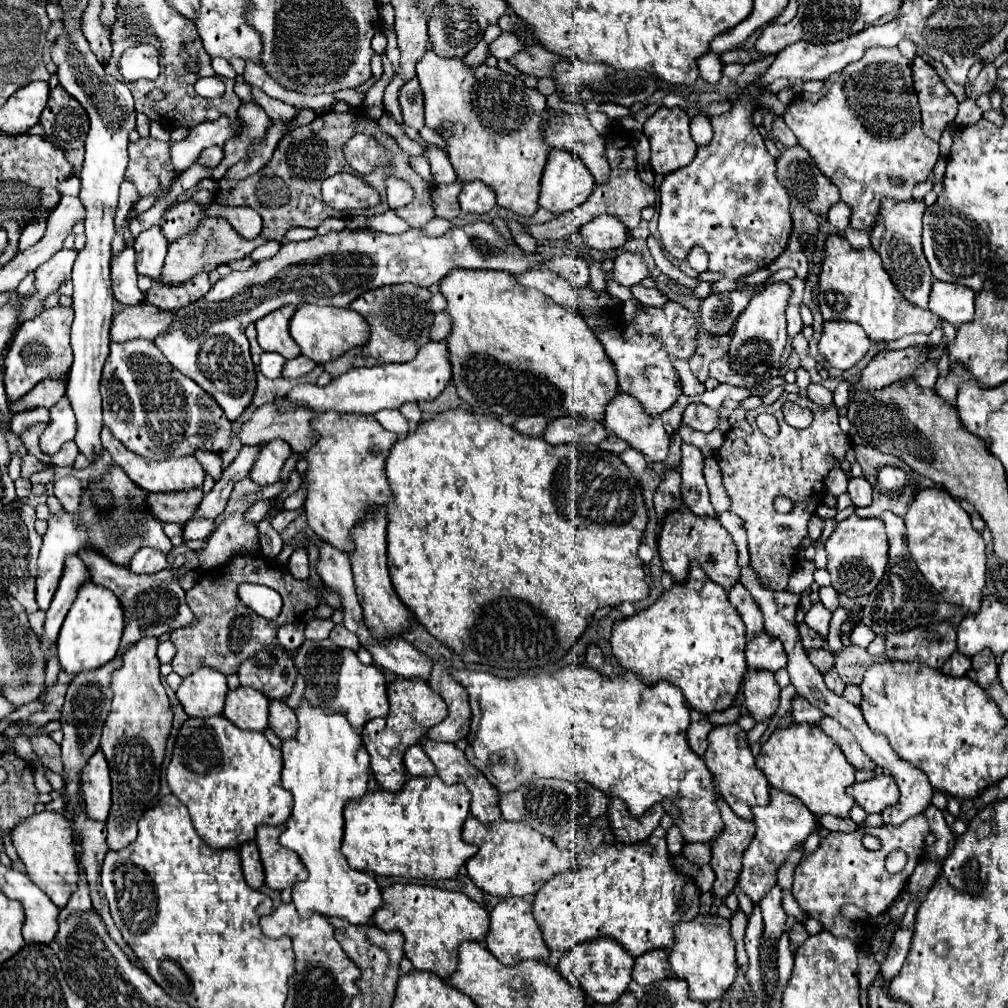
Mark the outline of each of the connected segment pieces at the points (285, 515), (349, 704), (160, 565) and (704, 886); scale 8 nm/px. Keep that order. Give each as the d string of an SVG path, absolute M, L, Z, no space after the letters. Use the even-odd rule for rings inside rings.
M285 510L285 512L281 512L277 518L271 520L271 526L273 526L277 532L281 533L293 519L296 519L297 516L301 514L301 512L303 512L303 510L295 510L295 512Z
M329 638L321 642L305 640L303 646L297 650L293 662L299 674L305 678L305 686L307 686L305 698L309 698L313 706L323 706L323 710L327 712L345 714L353 728L361 728L373 718L387 716L389 700L387 700L387 684L385 684L383 670L375 664L371 666L361 664L353 650L335 648L335 644Z
M143 548L143 550L137 550L129 568L135 570L135 574L155 574L159 570L165 570L167 566L169 564L163 552L155 548Z
M707 864L707 866L701 866L701 870L699 870L697 878L695 878L695 882L697 882L700 892L709 892L713 886L714 880L715 873L713 868L711 868L709 864Z

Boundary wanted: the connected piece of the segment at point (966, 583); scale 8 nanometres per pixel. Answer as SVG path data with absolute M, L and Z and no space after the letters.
M921 490L905 516L909 552L925 580L943 596L945 602L977 612L985 586L985 542L971 526L969 514L945 490Z

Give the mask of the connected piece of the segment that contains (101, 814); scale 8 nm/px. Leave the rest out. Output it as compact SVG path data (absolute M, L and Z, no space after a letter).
M97 750L81 774L83 782L83 796L87 804L87 816L99 822L105 822L111 808L111 780L109 780L109 766L103 758L103 752Z

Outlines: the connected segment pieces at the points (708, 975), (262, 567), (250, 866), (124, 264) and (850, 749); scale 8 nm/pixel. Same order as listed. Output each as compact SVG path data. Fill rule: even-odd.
M699 914L691 922L675 926L675 946L669 952L669 964L677 978L689 984L689 998L697 1002L719 1000L737 976L735 942L729 934L729 920L717 914Z
M253 556L231 558L231 562L227 566L223 566L221 570L203 574L199 578L199 582L191 590L187 590L187 604L189 604L191 612L195 614L195 622L191 626L171 632L171 642L177 646L177 656L171 662L173 672L185 678L199 666L211 666L225 676L237 674L239 666L247 658L251 658L251 654L265 650L265 648L281 648L283 650L283 646L277 640L277 628L283 624L291 624L307 610L317 608L317 602L319 602L317 598L323 600L333 610L343 608L343 606L339 606L339 598L335 598L335 594L331 594L331 590L327 590L323 586L323 590L317 592L309 580L293 578L287 568L273 568L263 560L255 560ZM241 582L265 584L265 586L273 588L275 592L279 592L283 598L281 614L273 622L253 614L253 610L243 606L241 600L237 598L237 586Z
M247 842L239 848L239 856L241 856L241 866L243 866L243 874L247 884L253 890L259 890L265 882L265 874L263 874L263 864L259 858L259 850L255 842Z
M125 248L119 256L111 260L111 280L113 296L123 304L141 304L143 294L137 288L137 270L135 270L135 250Z
M823 716L819 720L819 726L823 728L825 734L829 734L835 744L841 748L841 752L847 756L847 760L857 768L857 770L875 770L875 762L871 762L871 758L867 758L861 750L861 746L855 742L853 734L849 730L845 730L837 720Z

